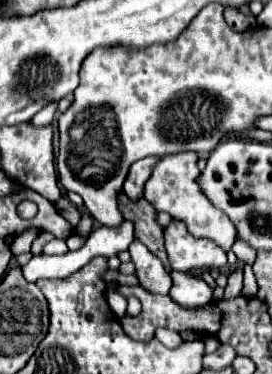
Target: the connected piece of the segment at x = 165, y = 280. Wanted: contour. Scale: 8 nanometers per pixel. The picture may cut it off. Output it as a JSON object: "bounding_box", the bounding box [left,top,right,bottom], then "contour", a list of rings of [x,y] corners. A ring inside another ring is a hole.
{"bounding_box":[129,239,171,295],"contour":[[[137,239],[129,245],[129,253],[135,265],[135,275],[139,279],[139,285],[151,293],[167,295],[171,289],[171,277],[161,267],[159,259],[151,251],[147,251],[147,247]]]}

